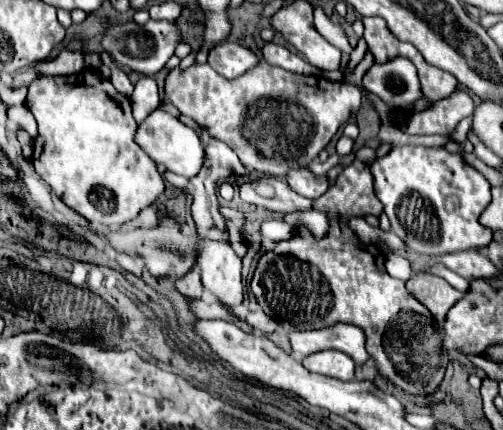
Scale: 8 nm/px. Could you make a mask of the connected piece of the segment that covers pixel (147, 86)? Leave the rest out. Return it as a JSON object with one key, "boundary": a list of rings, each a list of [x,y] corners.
{"boundary":[[[142,77],[136,83],[136,89],[134,89],[130,101],[132,101],[132,109],[134,109],[134,119],[138,123],[142,123],[142,119],[146,115],[150,115],[160,103],[156,81],[152,77]]]}

